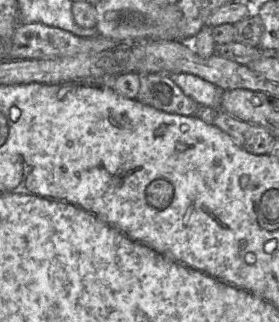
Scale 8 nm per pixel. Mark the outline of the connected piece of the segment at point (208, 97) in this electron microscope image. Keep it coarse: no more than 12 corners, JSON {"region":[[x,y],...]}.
{"region":[[188,73],[169,75],[199,105],[219,108],[223,90]]}

